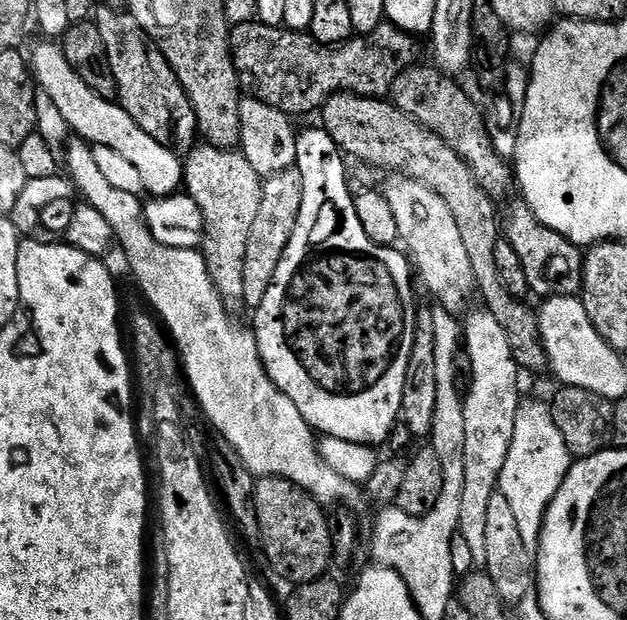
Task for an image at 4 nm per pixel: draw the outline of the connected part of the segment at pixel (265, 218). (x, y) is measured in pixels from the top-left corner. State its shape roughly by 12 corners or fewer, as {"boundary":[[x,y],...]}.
{"boundary":[[302,172],[264,180],[242,294],[259,308],[290,246],[301,210]]}

